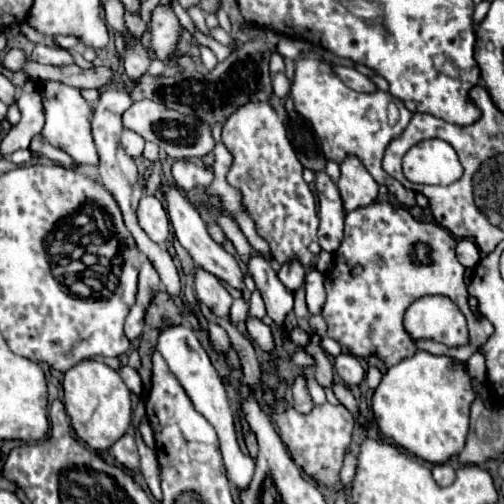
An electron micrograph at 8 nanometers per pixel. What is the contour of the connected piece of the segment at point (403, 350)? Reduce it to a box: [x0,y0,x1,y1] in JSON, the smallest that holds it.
[322,202,494,368]

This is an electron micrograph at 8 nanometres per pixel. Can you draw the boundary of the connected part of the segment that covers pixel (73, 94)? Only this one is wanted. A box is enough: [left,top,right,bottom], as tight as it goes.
[38,80,98,164]

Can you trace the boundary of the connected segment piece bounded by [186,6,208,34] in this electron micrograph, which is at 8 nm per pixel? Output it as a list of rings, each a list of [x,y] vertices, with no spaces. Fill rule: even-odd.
[[[190,6],[190,8],[186,8],[186,12],[188,12],[188,16],[192,18],[192,22],[194,22],[204,34],[208,34],[208,26],[204,24],[206,12],[202,12],[202,8],[198,8],[198,6]]]

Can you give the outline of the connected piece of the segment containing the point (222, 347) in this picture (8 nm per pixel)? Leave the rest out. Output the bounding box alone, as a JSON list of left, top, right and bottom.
[206,324,232,356]

